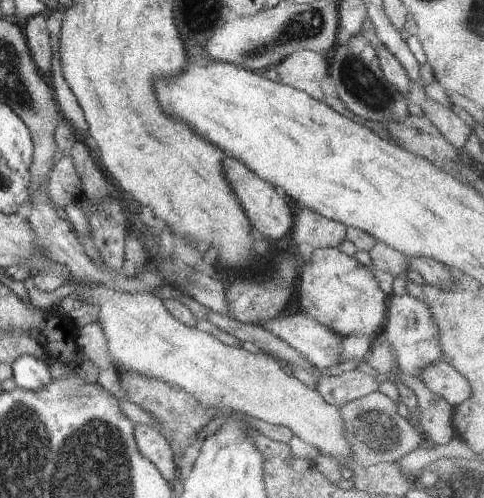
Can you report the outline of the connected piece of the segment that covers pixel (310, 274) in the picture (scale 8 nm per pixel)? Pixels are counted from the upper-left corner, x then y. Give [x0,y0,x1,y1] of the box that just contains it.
[298,247,387,338]

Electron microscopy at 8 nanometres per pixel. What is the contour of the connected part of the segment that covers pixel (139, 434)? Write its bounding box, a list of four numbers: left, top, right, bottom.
[134,424,179,482]

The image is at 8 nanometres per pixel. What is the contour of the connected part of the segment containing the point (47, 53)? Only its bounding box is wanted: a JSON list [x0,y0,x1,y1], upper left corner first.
[24,15,55,74]

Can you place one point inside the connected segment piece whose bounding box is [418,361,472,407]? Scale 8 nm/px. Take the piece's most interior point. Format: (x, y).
(441, 378)

